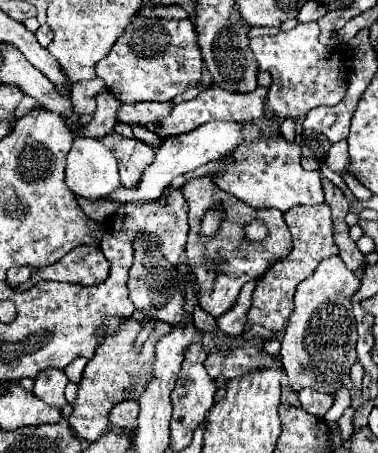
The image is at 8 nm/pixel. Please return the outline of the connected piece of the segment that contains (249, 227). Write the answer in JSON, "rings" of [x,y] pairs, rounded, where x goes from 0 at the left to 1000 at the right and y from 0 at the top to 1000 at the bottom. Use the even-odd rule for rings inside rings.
{"rings":[[[669,483],[643,501],[643,514],[648,514],[648,528],[659,528],[659,532],[690,532],[706,523],[706,501],[696,488]]]}

